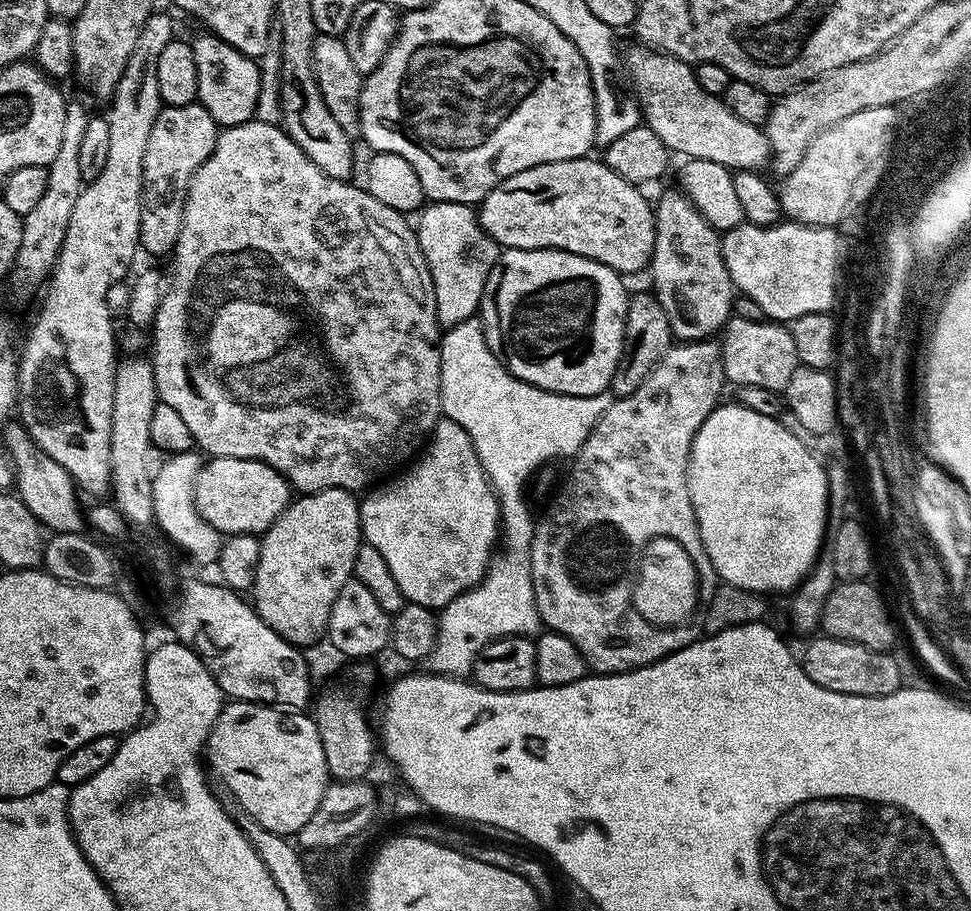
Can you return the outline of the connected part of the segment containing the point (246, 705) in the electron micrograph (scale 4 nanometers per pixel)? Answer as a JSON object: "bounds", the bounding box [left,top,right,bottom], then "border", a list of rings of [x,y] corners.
{"bounds":[206,700,330,838],"border":[[[232,700],[225,703],[217,712],[216,721],[212,727],[212,733],[208,735],[206,745],[206,753],[208,752],[208,760],[212,763],[213,770],[220,775],[221,782],[232,791],[233,798],[240,803],[239,807],[243,811],[249,812],[259,824],[266,826],[266,830],[289,838],[295,837],[302,830],[302,826],[306,826],[306,822],[310,822],[310,814],[314,814],[314,810],[318,810],[318,802],[322,802],[322,794],[330,783],[328,767],[326,766],[326,754],[322,754],[322,738],[318,738],[318,726],[311,715],[304,715],[308,714],[300,710],[281,710],[271,704],[258,704],[254,700]]]}

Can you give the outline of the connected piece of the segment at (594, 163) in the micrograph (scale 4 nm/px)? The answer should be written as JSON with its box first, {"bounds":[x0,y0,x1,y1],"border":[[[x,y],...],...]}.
{"bounds":[478,158,656,274],"border":[[[581,158],[566,162],[550,162],[542,166],[534,166],[530,170],[522,170],[522,174],[514,174],[478,205],[480,224],[494,238],[501,249],[521,248],[560,248],[570,254],[578,254],[582,258],[590,258],[594,262],[602,262],[602,266],[610,266],[610,270],[627,274],[640,272],[649,267],[654,250],[654,234],[656,233],[656,213],[653,205],[643,196],[637,185],[626,182],[614,170],[604,165],[603,159]]]}

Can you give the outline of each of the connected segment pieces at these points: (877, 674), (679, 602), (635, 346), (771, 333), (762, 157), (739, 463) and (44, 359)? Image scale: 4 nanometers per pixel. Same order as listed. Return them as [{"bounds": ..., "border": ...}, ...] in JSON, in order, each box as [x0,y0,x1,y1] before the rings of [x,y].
[{"bounds":[804,635,900,696],"border":[[[817,635],[804,648],[804,673],[818,686],[847,696],[885,696],[899,692],[900,664],[888,652],[875,652],[849,640],[835,640],[833,636]]]},{"bounds":[632,536,699,627],"border":[[[659,536],[643,550],[633,585],[632,603],[649,624],[675,627],[687,623],[699,603],[699,576],[682,544],[671,536]]]},{"bounds":[610,291,674,398],"border":[[[633,291],[628,298],[624,323],[624,352],[620,355],[620,361],[614,370],[610,385],[610,391],[616,398],[634,394],[634,390],[638,390],[642,382],[646,382],[646,378],[656,369],[660,359],[674,344],[670,318],[666,318],[666,310],[662,310],[662,302],[658,302],[655,291],[647,291]]]},{"bounds":[719,314,798,393],"border":[[[736,314],[724,325],[724,340],[719,341],[724,378],[731,383],[733,380],[733,385],[736,386],[766,386],[766,390],[783,393],[786,382],[790,382],[790,374],[794,374],[798,367],[794,338],[783,323],[759,319],[747,320],[746,317]]]},{"bounds":[622,47,772,172],"border":[[[635,47],[622,56],[626,80],[640,105],[643,123],[662,138],[669,153],[718,162],[718,166],[741,172],[769,167],[772,151],[761,125],[742,122],[721,97],[706,94],[698,86],[693,65],[654,48]]]},{"bounds":[688,402,830,594],"border":[[[735,402],[721,403],[708,417],[692,440],[692,453],[688,455],[688,489],[690,502],[694,506],[696,521],[700,527],[700,537],[704,543],[706,554],[714,566],[717,577],[725,584],[733,584],[742,590],[769,594],[768,592],[791,593],[804,581],[806,574],[814,566],[816,557],[820,555],[826,544],[824,527],[828,524],[830,513],[828,511],[828,473],[825,465],[820,465],[817,453],[813,449],[802,446],[790,430],[786,430],[779,419],[766,414],[754,414],[754,410],[746,410],[741,404]]]},{"bounds":[18,10,174,498],"border":[[[161,10],[153,11],[150,18],[146,18],[146,26],[142,26],[142,34],[138,34],[138,42],[134,42],[134,54],[130,54],[130,62],[126,62],[126,70],[116,87],[110,101],[112,109],[106,112],[106,117],[110,128],[110,147],[107,150],[106,166],[102,172],[93,180],[87,181],[78,194],[78,202],[74,202],[74,210],[70,214],[70,226],[66,226],[66,242],[62,242],[62,250],[56,259],[56,266],[52,269],[52,275],[47,281],[46,289],[48,293],[44,296],[44,301],[40,304],[40,313],[36,316],[36,321],[32,324],[32,329],[28,332],[28,337],[24,340],[23,348],[18,354],[18,420],[24,425],[28,432],[28,437],[35,442],[41,452],[45,452],[58,466],[62,466],[72,475],[76,481],[77,489],[89,492],[92,498],[104,498],[109,495],[112,487],[112,467],[110,466],[110,426],[112,425],[112,411],[114,410],[114,382],[116,381],[116,366],[118,355],[116,356],[116,332],[112,329],[113,309],[106,302],[106,290],[114,286],[114,282],[125,279],[129,274],[128,267],[136,260],[136,252],[141,251],[140,246],[140,191],[142,190],[142,158],[146,158],[146,142],[150,139],[150,129],[154,127],[154,118],[158,118],[162,101],[158,94],[158,54],[174,38],[172,32],[172,20]]]}]

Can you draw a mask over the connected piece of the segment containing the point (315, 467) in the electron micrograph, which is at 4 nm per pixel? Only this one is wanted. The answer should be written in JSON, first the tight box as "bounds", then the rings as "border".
{"bounds":[150,118,442,494],"border":[[[253,118],[242,122],[238,126],[223,129],[218,139],[216,139],[216,145],[210,154],[210,158],[206,158],[206,162],[195,165],[194,171],[188,177],[188,186],[184,198],[184,213],[182,214],[182,230],[178,234],[176,249],[173,250],[170,257],[172,281],[167,281],[166,291],[164,297],[160,299],[154,327],[151,329],[151,332],[153,332],[150,359],[152,369],[156,375],[156,395],[159,403],[174,406],[174,410],[178,410],[178,415],[186,421],[186,427],[190,430],[195,447],[209,457],[250,458],[251,460],[260,460],[264,464],[269,464],[274,470],[278,470],[278,474],[282,474],[289,485],[300,494],[320,492],[323,488],[345,488],[347,492],[359,493],[359,488],[374,483],[379,476],[385,475],[384,477],[387,477],[393,470],[407,465],[425,447],[426,441],[432,435],[432,431],[436,429],[436,423],[442,418],[440,406],[440,338],[442,329],[440,323],[436,321],[434,282],[430,278],[426,258],[418,246],[415,227],[411,223],[407,224],[404,221],[407,219],[401,213],[395,212],[394,209],[382,202],[378,202],[378,198],[374,198],[363,187],[355,188],[354,185],[355,183],[330,178],[326,174],[322,174],[322,170],[318,170],[318,166],[314,166],[314,162],[310,162],[310,158],[306,158],[306,154],[302,154],[302,150],[290,139],[283,127],[267,124]]]}

